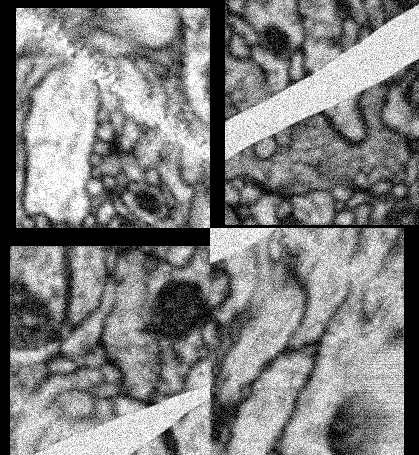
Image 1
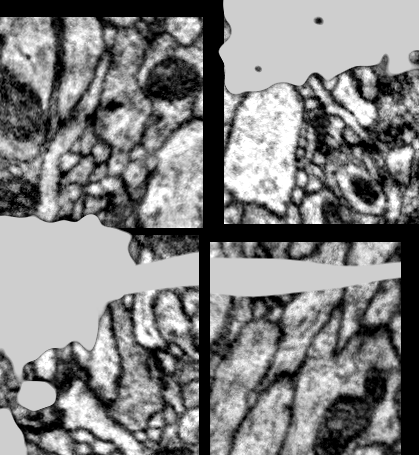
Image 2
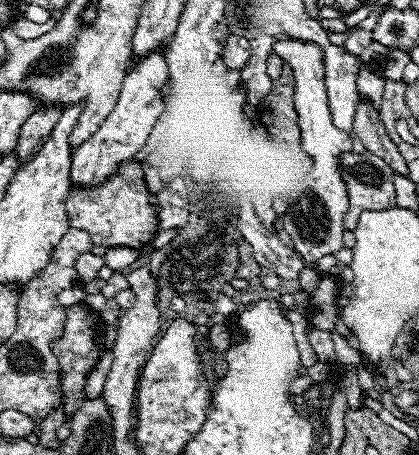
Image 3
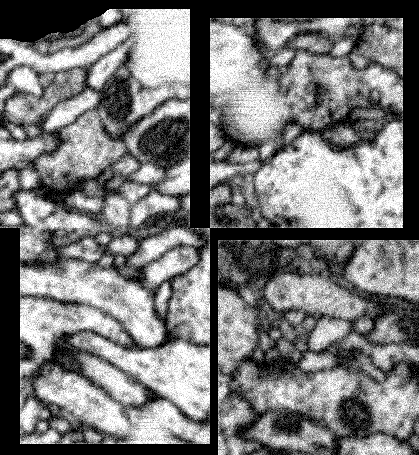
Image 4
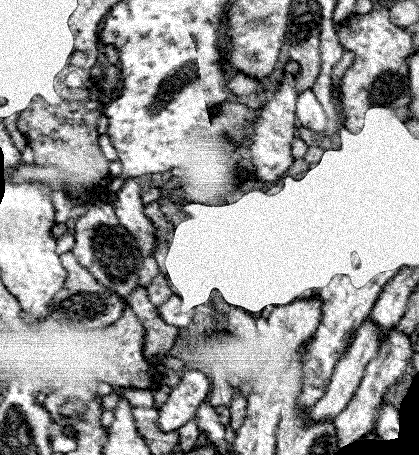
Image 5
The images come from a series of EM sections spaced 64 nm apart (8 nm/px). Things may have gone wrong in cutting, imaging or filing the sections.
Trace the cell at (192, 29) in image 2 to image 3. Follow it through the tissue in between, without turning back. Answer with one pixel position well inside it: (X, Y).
(12, 422)

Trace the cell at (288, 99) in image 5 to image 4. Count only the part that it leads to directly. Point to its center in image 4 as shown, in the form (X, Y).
(318, 296)

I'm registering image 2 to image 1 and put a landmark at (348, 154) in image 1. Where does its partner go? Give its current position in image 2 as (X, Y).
(101, 389)

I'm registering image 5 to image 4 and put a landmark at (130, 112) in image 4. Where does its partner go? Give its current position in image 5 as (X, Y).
(87, 296)

